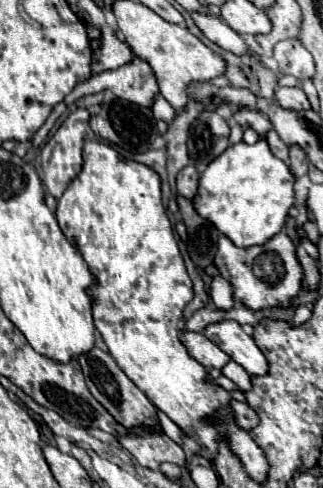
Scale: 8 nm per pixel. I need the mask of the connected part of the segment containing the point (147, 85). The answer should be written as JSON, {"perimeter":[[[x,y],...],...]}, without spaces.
{"perimeter":[[[135,56],[127,66],[93,74],[89,80],[83,80],[69,96],[65,96],[65,102],[73,104],[87,94],[97,94],[103,90],[111,90],[117,98],[139,106],[151,106],[153,96],[159,92],[151,68]]]}

